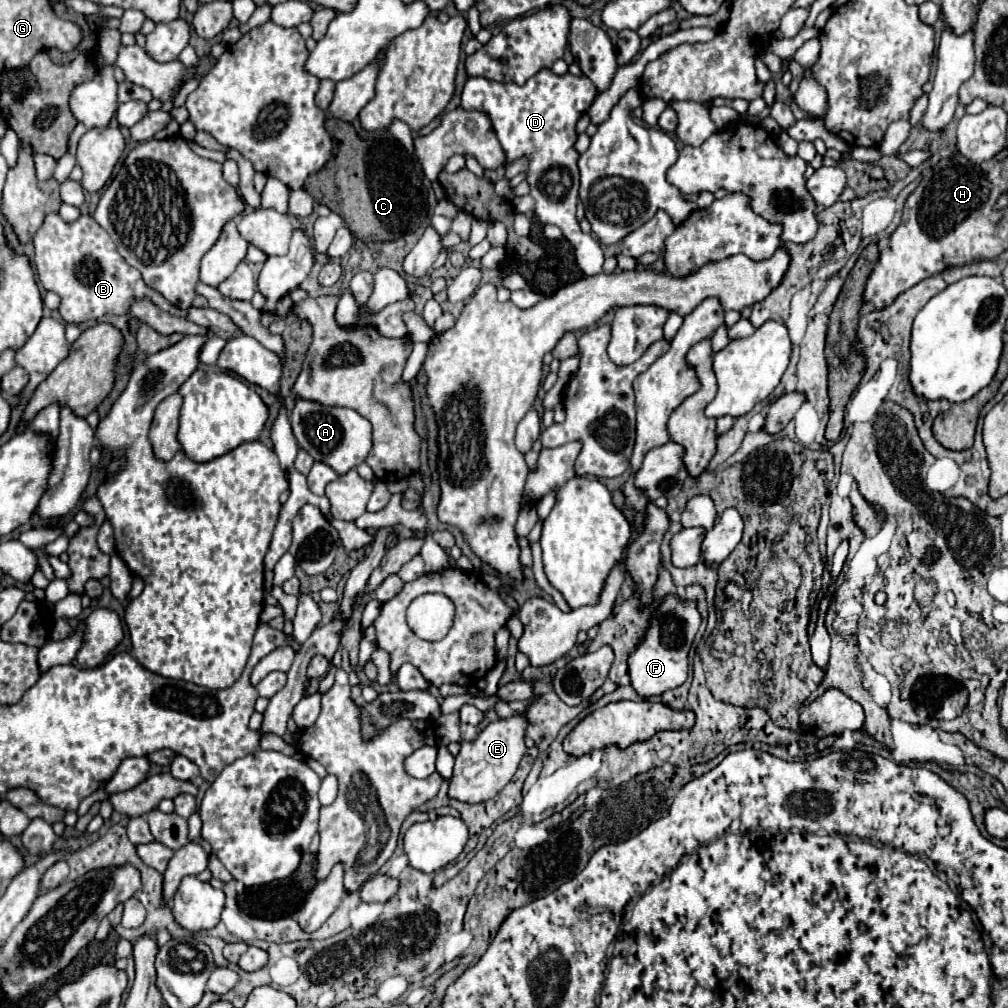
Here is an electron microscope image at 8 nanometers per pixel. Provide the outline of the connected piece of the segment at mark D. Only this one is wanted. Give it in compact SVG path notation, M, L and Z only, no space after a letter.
M550 69L538 71L524 85L516 83L498 83L486 77L470 77L462 91L462 107L486 111L492 119L494 131L500 145L506 151L508 163L518 157L530 159L528 183L530 195L536 201L536 217L542 223L552 223L562 229L568 243L574 247L576 265L584 275L598 275L602 271L604 253L598 241L592 235L584 233L576 219L576 201L578 201L578 153L574 149L576 141L576 121L588 111L596 97L596 87L588 77L554 75Z

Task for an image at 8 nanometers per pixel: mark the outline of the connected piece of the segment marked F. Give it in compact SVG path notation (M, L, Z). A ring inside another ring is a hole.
M668 595L664 599L656 615L652 617L652 623L644 641L634 649L634 653L628 659L628 673L632 679L632 687L640 697L644 699L660 697L668 689L674 689L686 681L688 651L698 627L700 627L700 613L696 609L696 603L682 601L674 595Z

